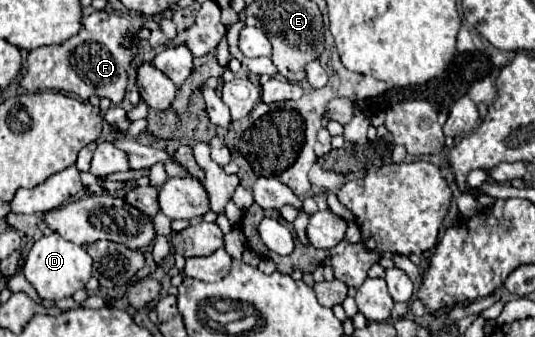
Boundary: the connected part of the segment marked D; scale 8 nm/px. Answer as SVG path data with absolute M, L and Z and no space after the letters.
M52 232L36 240L34 246L28 250L28 256L22 264L22 274L34 286L40 298L60 300L72 296L76 290L82 290L86 286L92 276L92 258L88 256L84 246L72 244L64 240L58 232Z

